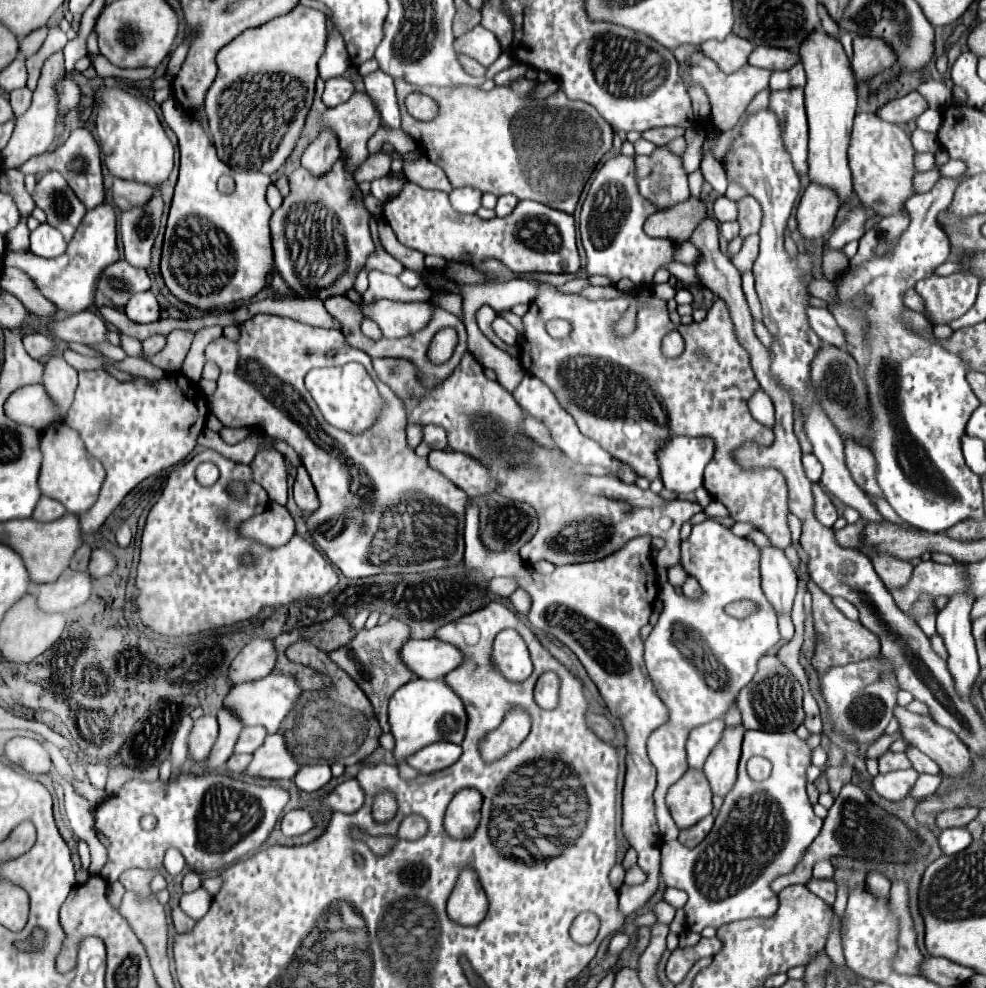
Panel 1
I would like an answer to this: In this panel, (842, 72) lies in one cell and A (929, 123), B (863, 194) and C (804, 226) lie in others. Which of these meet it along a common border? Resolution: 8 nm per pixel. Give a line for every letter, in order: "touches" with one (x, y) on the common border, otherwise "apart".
A: apart
B: touches (847, 155)
C: touches (831, 188)

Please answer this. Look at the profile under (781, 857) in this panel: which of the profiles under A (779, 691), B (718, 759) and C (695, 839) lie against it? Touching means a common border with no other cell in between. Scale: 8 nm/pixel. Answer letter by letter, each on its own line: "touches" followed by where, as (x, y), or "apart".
A: touches (769, 731)
B: touches (738, 765)
C: touches (705, 837)

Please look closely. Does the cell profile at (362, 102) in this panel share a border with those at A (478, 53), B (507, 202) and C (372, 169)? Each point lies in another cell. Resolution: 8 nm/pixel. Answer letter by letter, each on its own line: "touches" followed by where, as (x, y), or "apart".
A: apart
B: apart
C: touches (360, 166)

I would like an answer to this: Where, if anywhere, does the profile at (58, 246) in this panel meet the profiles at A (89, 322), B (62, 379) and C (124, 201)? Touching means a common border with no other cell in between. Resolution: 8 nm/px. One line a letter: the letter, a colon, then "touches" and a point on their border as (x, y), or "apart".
A: apart
B: apart
C: apart

